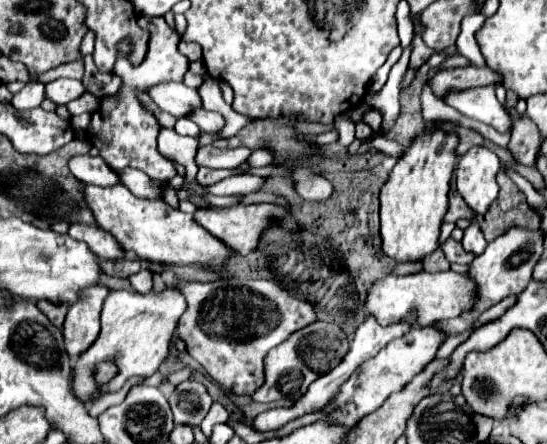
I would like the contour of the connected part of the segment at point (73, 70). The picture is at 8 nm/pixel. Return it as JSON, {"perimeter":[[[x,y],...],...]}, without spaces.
{"perimeter":[[[76,60],[72,64],[62,64],[52,68],[46,74],[40,76],[40,82],[51,82],[59,78],[74,78],[74,80],[82,80],[84,76],[84,62],[82,60]]]}

